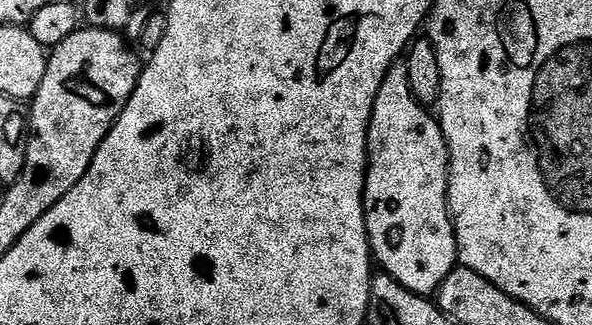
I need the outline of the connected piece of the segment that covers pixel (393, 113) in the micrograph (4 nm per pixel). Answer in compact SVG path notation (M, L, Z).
M396 62L385 74L367 131L367 181L363 191L363 209L367 215L367 237L371 243L374 263L391 276L405 290L418 296L434 297L439 287L459 264L459 247L455 237L455 223L447 206L447 175L451 173L451 159L443 137L443 127L419 103L409 86L406 63Z

